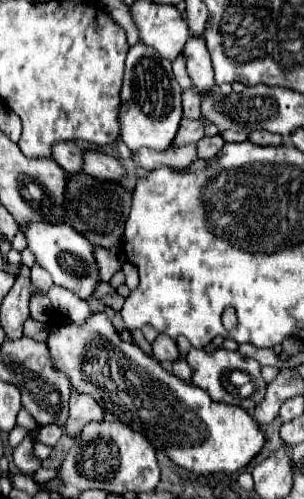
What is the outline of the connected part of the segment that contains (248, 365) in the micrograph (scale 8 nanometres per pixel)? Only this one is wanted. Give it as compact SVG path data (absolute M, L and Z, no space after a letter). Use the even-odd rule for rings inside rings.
M192 348L192 350L188 352L186 360L188 360L188 364L190 364L192 370L194 370L192 384L194 384L194 386L200 386L202 390L206 390L212 400L216 400L216 402L226 402L226 404L238 404L238 406L242 406L242 408L248 410L248 412L252 412L252 410L264 400L266 382L264 382L262 376L260 376L260 368L262 368L262 366L260 366L256 360L244 358L240 352L228 352L228 350L224 350L224 348L218 348L214 354L206 354L204 350ZM232 370L242 370L242 372L246 372L246 374L250 374L250 376L254 378L256 392L254 392L250 398L240 398L240 396L236 394L236 390L230 386L230 372L232 372Z

